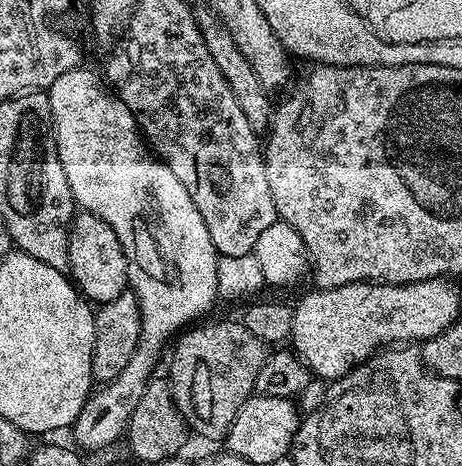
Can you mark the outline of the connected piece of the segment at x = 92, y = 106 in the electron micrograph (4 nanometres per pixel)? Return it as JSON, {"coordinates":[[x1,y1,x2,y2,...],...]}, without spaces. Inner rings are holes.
{"coordinates":[[84,69,62,72,62,76,58,76,46,91,52,113,52,135,56,138,58,156,77,207,106,220,122,244,128,261,128,285,140,301,142,316,142,336,134,356,130,356,130,364,122,368,122,376,89,394,74,427,77,447,104,450,125,435,130,416,134,416,134,408,138,408,138,400,142,400,142,392,146,392,148,383,157,373,156,361,168,338,175,339,189,324,203,319,203,314,218,302,218,255,210,240,210,232,206,232,202,212,194,208,194,200,190,200,190,192,186,192,182,180,178,180,168,165,154,156,136,125,136,117,109,89,105,79,97,71,96,75,94,71]]}

